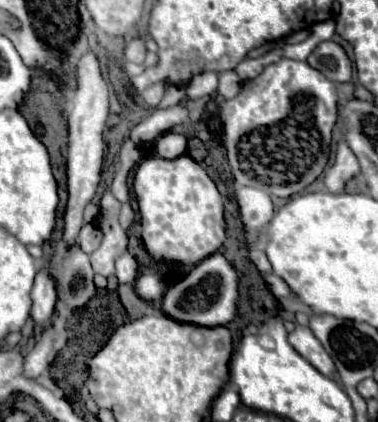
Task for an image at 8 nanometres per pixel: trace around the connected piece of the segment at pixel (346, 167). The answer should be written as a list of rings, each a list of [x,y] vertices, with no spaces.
[[[338,141],[338,149],[336,149],[336,159],[334,165],[326,171],[324,175],[324,183],[330,191],[338,193],[342,191],[344,183],[352,177],[356,177],[360,173],[360,165],[356,155],[350,151],[350,147],[344,141]]]

